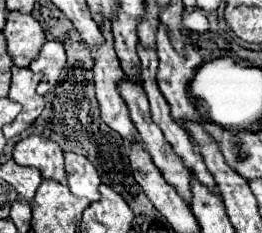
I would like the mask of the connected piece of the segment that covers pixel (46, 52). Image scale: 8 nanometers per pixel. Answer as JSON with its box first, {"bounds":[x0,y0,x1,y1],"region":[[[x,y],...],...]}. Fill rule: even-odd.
{"bounds":[29,40,65,94],"region":[[[57,40],[45,42],[45,46],[41,48],[41,54],[29,66],[33,72],[43,72],[43,80],[37,86],[39,94],[45,94],[51,86],[55,86],[63,66],[65,66],[63,44],[57,42]]]}

